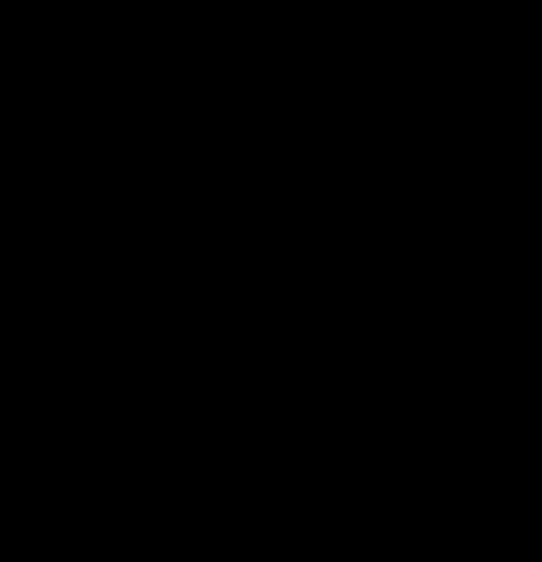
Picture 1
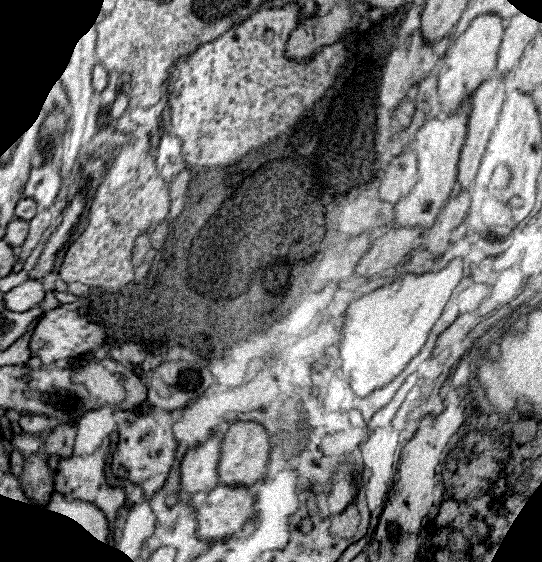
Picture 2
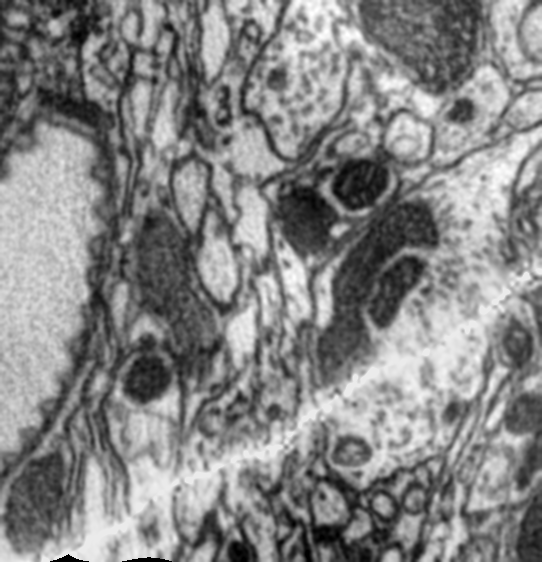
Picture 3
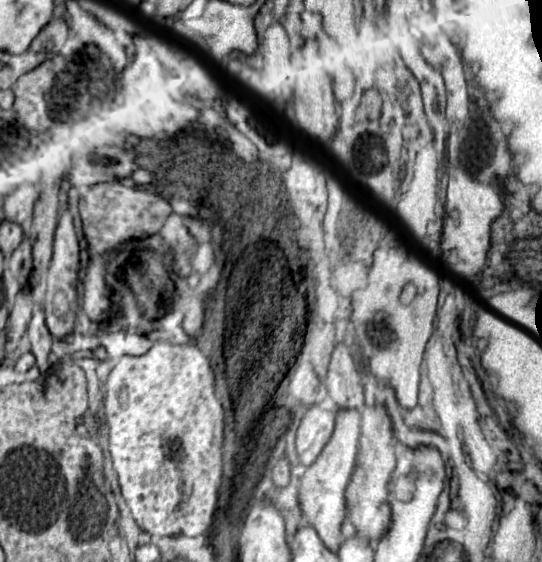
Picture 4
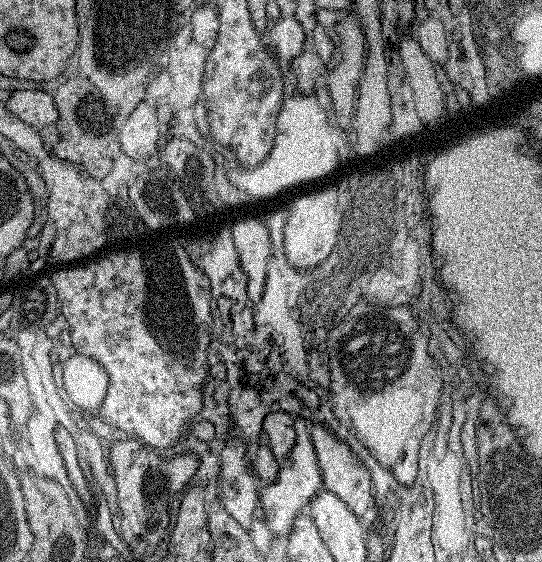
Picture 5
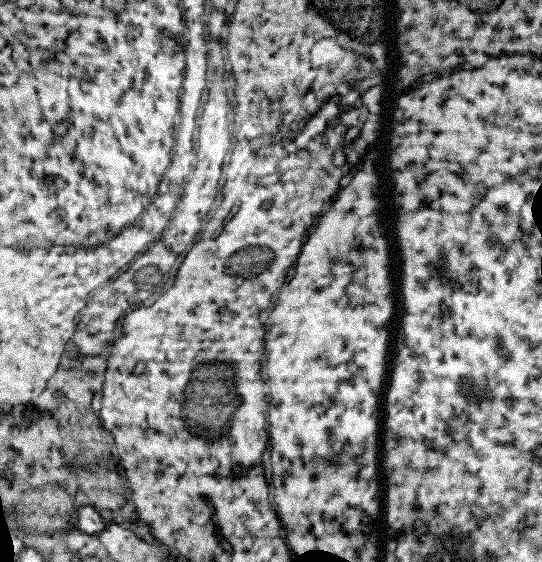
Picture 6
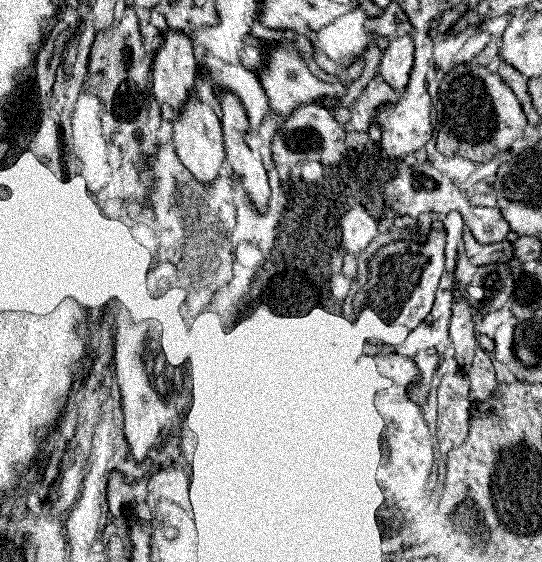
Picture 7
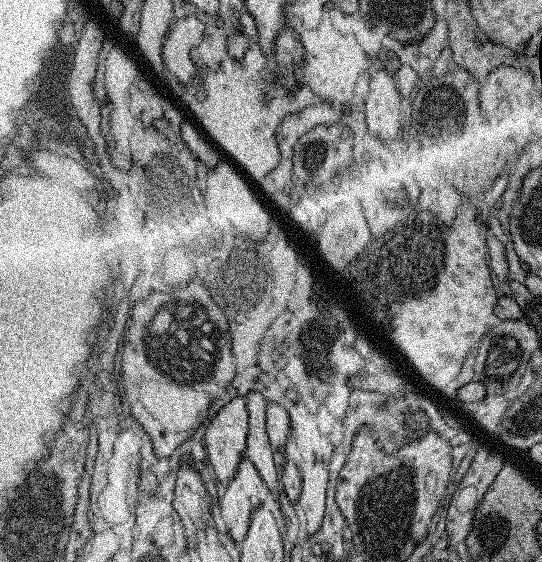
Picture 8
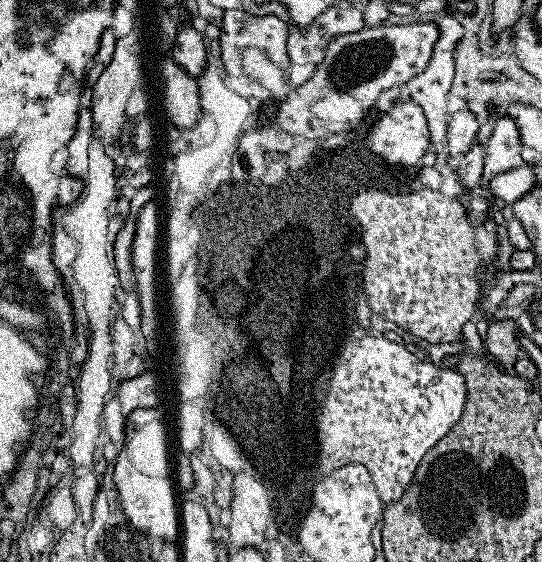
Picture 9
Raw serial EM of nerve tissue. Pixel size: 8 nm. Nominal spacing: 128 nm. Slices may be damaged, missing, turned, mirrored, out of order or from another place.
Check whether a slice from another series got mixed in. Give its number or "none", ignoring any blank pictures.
6

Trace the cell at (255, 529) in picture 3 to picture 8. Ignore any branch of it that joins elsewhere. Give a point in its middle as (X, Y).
(260, 452)

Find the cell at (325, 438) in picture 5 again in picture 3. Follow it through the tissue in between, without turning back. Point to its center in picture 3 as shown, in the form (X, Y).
(192, 514)

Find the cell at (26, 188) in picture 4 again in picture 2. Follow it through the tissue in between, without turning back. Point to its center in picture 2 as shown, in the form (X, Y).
(17, 228)

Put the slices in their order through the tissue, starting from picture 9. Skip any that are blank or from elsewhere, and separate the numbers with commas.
9, 2, 4, 7, 8, 5, 3

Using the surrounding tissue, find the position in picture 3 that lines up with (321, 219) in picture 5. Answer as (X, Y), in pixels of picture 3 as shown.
(206, 232)

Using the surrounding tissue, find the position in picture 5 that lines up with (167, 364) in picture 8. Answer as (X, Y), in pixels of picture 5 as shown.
(391, 366)

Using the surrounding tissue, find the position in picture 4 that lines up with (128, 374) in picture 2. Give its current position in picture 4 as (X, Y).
(218, 101)

